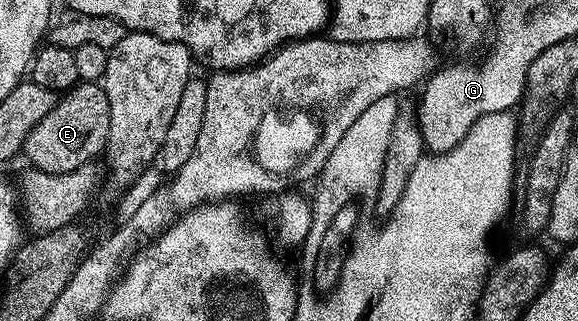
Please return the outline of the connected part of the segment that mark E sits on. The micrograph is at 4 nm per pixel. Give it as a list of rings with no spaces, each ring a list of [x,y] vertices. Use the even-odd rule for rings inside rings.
[[[84,81],[68,89],[56,100],[53,111],[29,131],[23,144],[22,156],[28,157],[30,164],[46,173],[73,171],[82,165],[92,164],[95,156],[107,147],[109,135],[109,99],[102,84]]]

